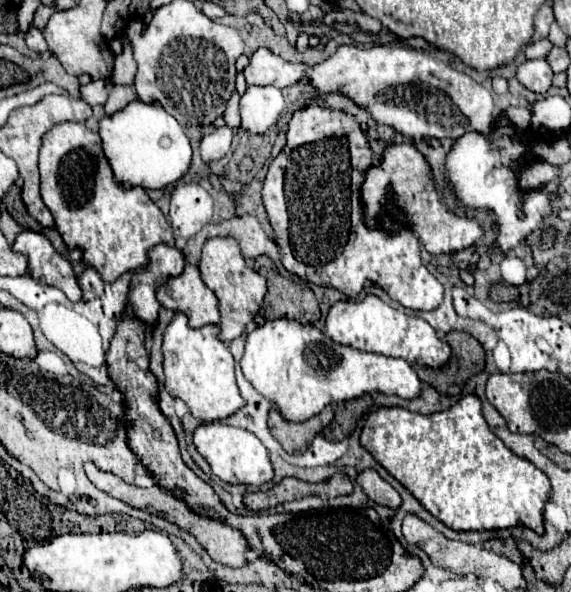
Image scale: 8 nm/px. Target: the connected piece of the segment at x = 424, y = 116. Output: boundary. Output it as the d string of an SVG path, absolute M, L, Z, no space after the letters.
M344 45L344 47L338 47L334 57L326 59L324 63L320 63L316 67L286 63L282 57L270 53L268 49L262 47L250 57L250 65L244 69L244 77L246 77L248 87L250 85L262 85L262 87L274 85L274 87L282 89L282 87L298 83L304 75L310 79L310 83L320 93L332 93L332 91L346 93L360 107L368 107L368 111L370 111L370 115L374 117L376 123L390 125L398 133L414 137L414 139L418 139L418 137L458 139L460 135L470 133L470 131L482 133L486 139L490 139L492 127L496 127L496 119L494 119L494 113L492 113L494 103L492 103L492 95L490 95L488 89L484 89L472 77L468 77L468 75L452 69L450 65L434 59L430 53L400 47L400 45L396 45L396 47L380 45L380 47L372 47L372 49L360 49L356 45Z

